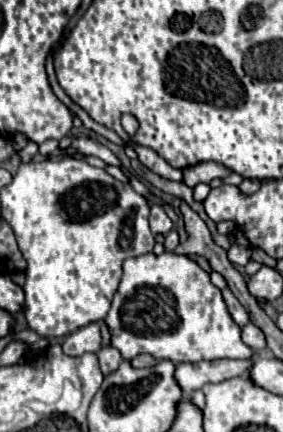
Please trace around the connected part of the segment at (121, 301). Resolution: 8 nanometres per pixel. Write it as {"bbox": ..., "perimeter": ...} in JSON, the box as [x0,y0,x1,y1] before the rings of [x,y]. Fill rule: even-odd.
{"bbox":[106,252,256,364],"perimeter":[[[164,252],[164,254],[160,254],[160,256],[156,256],[156,254],[144,254],[144,256],[128,258],[128,260],[124,262],[124,276],[122,276],[122,282],[120,282],[116,294],[114,294],[112,308],[110,308],[110,312],[108,312],[108,316],[106,316],[106,324],[108,324],[110,332],[112,332],[112,346],[116,346],[116,348],[122,352],[122,358],[128,358],[128,360],[132,360],[134,356],[144,354],[144,352],[152,354],[152,356],[158,358],[158,360],[172,360],[172,362],[176,362],[176,364],[178,364],[178,362],[220,360],[220,358],[250,360],[250,358],[256,354],[250,346],[246,346],[246,344],[242,342],[242,338],[240,338],[240,326],[236,326],[236,322],[234,322],[232,316],[228,314],[226,304],[224,304],[224,300],[222,300],[222,292],[220,292],[216,286],[212,286],[208,272],[204,272],[204,270],[202,270],[194,260],[190,260],[188,256],[178,256],[178,254],[172,254],[172,252]]]}

